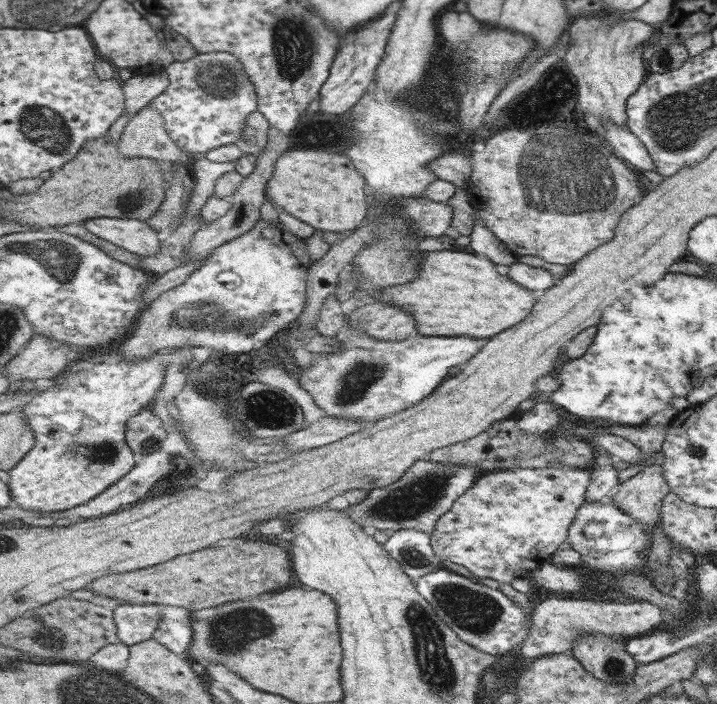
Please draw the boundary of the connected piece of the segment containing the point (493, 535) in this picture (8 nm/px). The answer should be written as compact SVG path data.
M523 468L481 472L471 488L457 499L451 509L437 519L430 532L430 545L436 558L466 568L479 578L488 578L500 583L511 583L525 578L529 570L539 569L541 564L533 560L549 560L557 548L537 548L547 544L561 544L568 538L570 523L577 510L583 506L588 484L591 482L589 468Z

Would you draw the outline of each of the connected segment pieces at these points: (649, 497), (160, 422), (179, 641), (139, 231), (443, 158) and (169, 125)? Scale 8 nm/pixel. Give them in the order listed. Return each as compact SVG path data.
M649 464L619 484L611 500L625 515L651 531L661 519L661 501L669 492L671 489L663 478L663 467Z
M142 411L128 422L126 441L133 452L147 452L151 444L159 444L167 438L164 420L150 411Z
M159 604L164 619L160 622L153 639L164 644L171 652L190 659L189 650L194 641L191 612L181 606Z
M94 218L83 224L93 235L133 254L151 256L161 250L161 234L145 221L131 218Z
M452 151L438 156L426 164L429 172L437 179L453 184L455 187L466 187L471 172L470 160Z
M230 52L198 53L186 61L175 61L165 68L169 75L169 87L149 105L155 107L165 117L166 129L171 138L185 152L207 154L223 145L238 141L245 130L247 119L260 107L260 96L255 92L242 60Z

